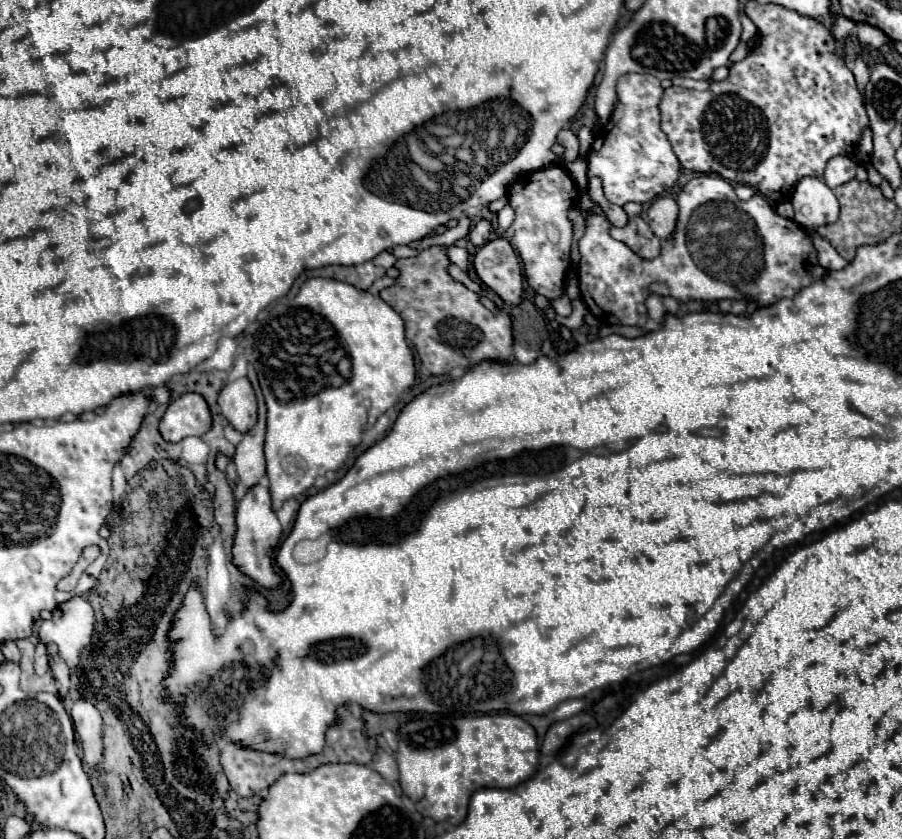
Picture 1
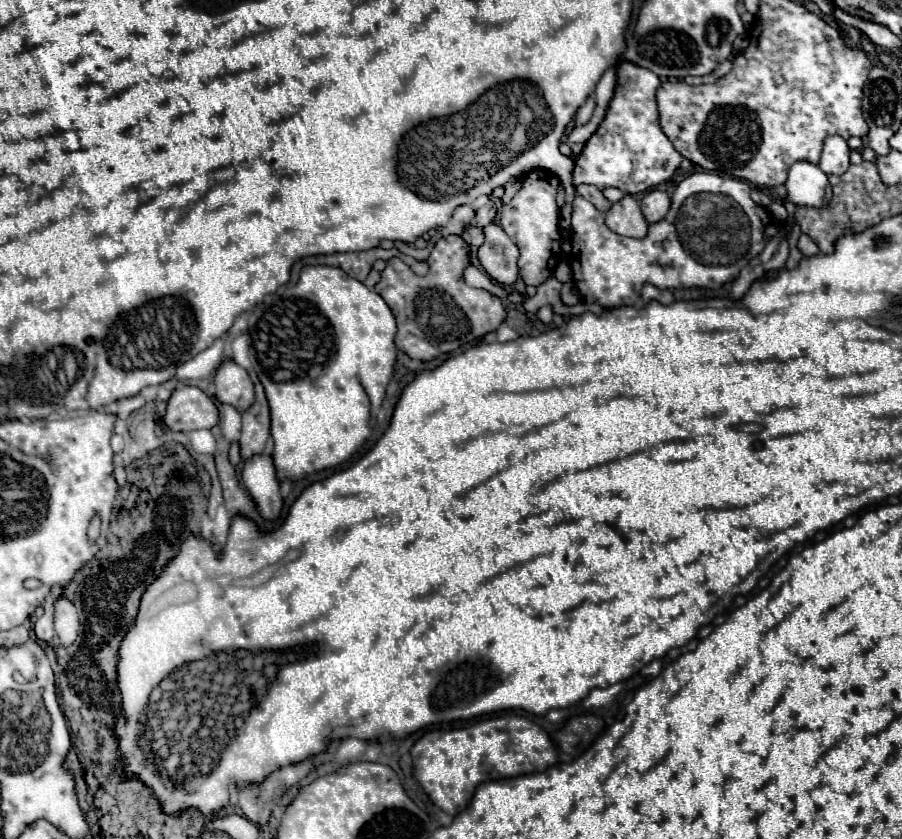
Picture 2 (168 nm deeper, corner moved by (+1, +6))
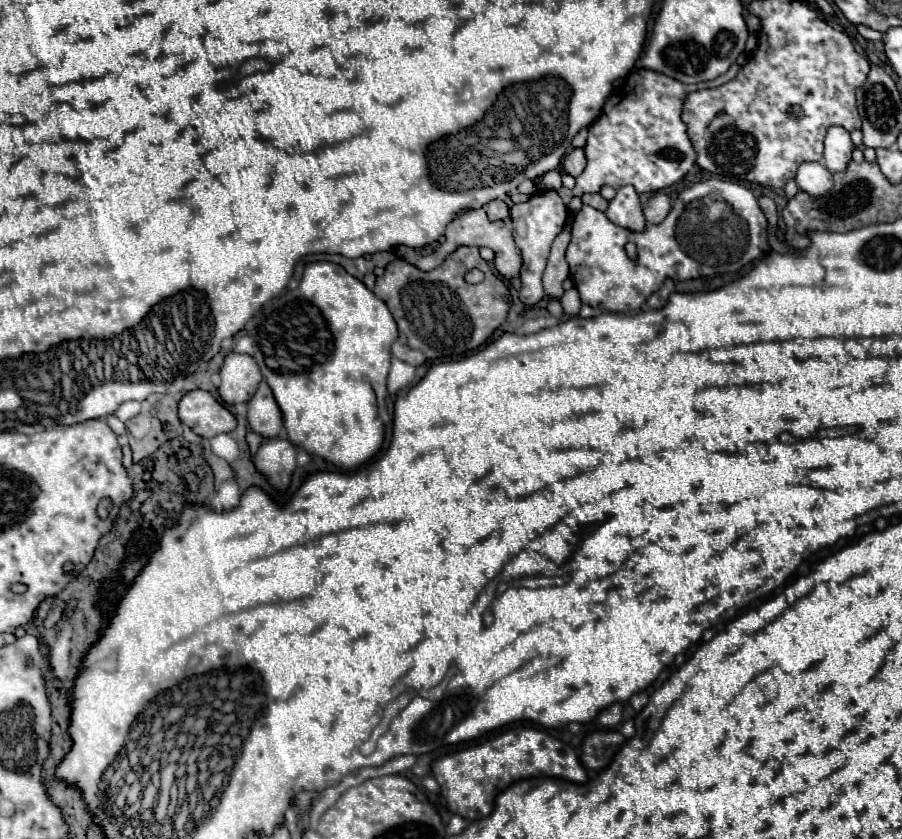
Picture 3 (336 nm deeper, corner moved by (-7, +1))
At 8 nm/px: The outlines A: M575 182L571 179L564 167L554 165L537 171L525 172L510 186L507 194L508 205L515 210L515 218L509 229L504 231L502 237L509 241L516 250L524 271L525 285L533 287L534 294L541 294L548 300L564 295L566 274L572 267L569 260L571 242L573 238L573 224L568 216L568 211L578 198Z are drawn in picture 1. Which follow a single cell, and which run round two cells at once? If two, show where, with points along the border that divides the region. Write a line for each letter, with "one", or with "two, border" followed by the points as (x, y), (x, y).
A: one

